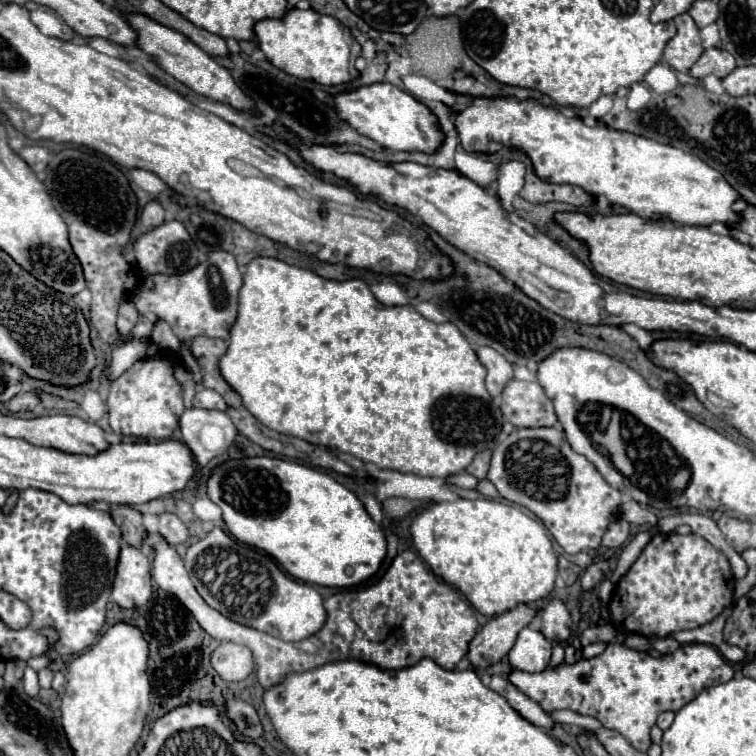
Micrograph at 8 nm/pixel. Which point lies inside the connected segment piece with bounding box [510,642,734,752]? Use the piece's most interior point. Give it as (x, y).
(625, 689)

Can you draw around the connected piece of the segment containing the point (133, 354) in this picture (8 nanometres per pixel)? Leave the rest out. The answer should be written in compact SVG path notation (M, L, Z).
M132 338L126 344L118 346L112 352L112 362L108 368L110 380L116 380L120 374L124 374L140 358L146 358L148 348L150 348L150 340L138 340L138 338Z

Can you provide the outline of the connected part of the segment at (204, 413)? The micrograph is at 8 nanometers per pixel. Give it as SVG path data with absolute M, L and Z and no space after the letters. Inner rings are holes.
M190 408L180 418L180 430L184 442L202 466L224 454L238 436L230 416L220 410Z

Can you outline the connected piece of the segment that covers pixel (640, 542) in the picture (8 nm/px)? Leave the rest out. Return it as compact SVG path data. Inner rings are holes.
M654 530L638 532L636 538L622 550L622 554L620 554L620 558L618 558L618 564L616 564L616 570L612 572L612 582L614 582L614 584L624 576L624 570L628 570L628 566L632 566L632 562L636 562L636 558L640 556L640 552L644 550L644 546L650 542L650 538L652 538L654 534L656 534Z

